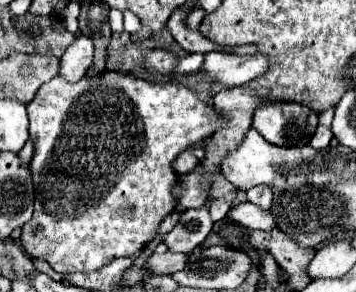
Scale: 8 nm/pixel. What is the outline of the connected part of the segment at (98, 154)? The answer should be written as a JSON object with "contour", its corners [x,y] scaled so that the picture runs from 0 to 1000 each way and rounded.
{"contour":[[[292,243],[264,264],[230,264],[225,284],[191,284],[180,264],[152,264],[129,291],[118,291],[101,332],[79,353],[79,401],[84,401],[84,469],[96,483],[96,538],[84,551],[90,613],[101,640],[101,695],[96,695],[96,743],[62,777],[62,846],[96,887],[124,887],[140,914],[163,935],[230,935],[230,928],[275,928],[281,914],[303,908],[326,880],[360,880],[399,860],[444,798],[444,777],[466,736],[489,723],[494,675],[483,647],[497,620],[497,592],[486,579],[486,551],[528,503],[562,490],[567,476],[590,469],[612,435],[607,380],[573,353],[556,318],[506,284],[421,284],[404,271],[382,271],[371,257],[343,257],[326,243]]]}

